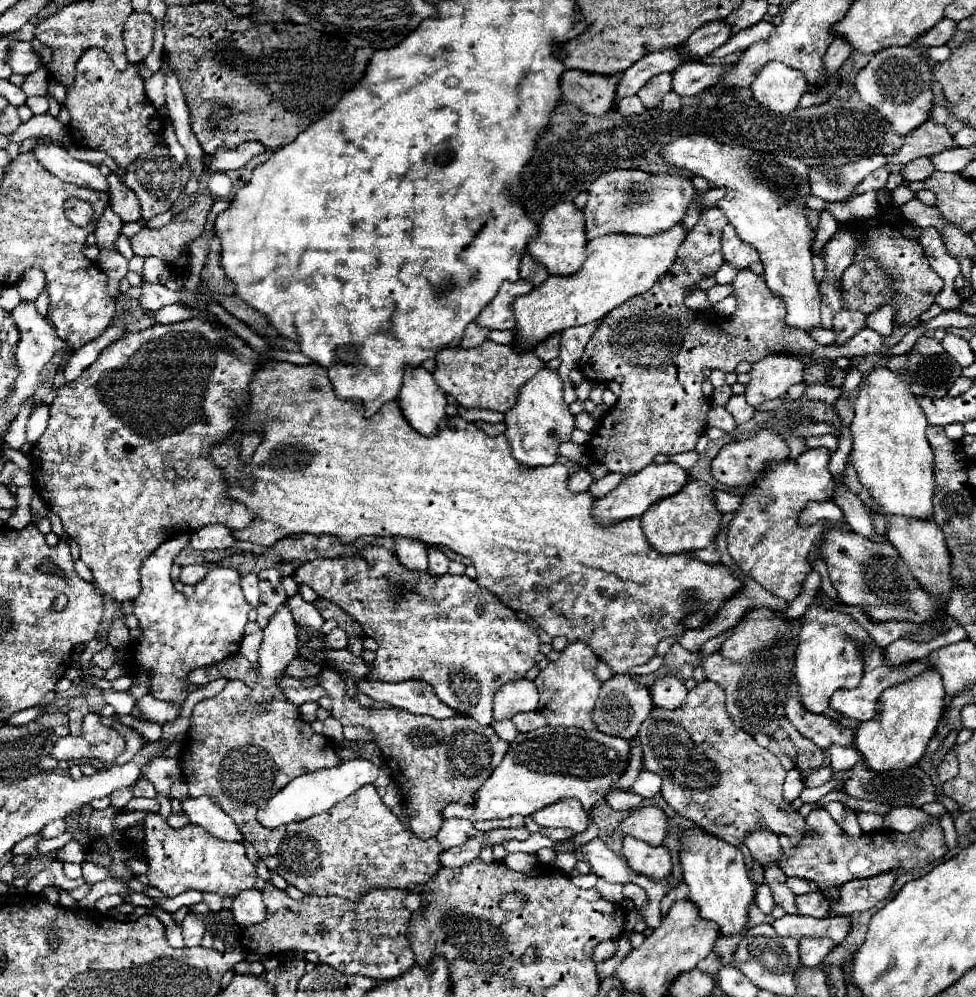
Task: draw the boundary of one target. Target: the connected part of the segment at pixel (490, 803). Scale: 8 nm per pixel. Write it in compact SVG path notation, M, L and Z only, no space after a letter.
M539 727L529 733L519 733L515 741L509 743L501 765L475 793L471 807L463 807L463 803L449 803L443 811L443 819L459 817L477 823L513 815L527 817L531 811L567 797L575 797L585 809L591 809L591 805L597 799L603 799L607 789L615 785L627 767L627 759L629 741L605 735L601 731L583 731L577 727Z

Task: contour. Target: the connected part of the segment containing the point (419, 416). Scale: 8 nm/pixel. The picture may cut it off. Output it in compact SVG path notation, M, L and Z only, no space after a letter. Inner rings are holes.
M423 367L405 369L399 407L407 423L425 437L435 435L447 421L447 395Z

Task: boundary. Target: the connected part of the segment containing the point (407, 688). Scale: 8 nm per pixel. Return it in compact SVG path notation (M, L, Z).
M361 679L357 687L377 703L387 703L397 709L405 709L415 715L431 715L435 719L451 719L459 713L451 711L443 701L437 699L433 687L425 681L403 681L403 683L379 683Z

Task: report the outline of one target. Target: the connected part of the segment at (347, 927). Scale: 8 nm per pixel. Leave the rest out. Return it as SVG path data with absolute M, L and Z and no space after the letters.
M267 881L263 889L267 919L251 927L239 927L241 945L245 951L259 955L313 951L319 955L321 963L341 973L365 975L375 981L395 979L415 963L413 951L405 939L411 919L411 911L403 907L405 893L407 889L373 889L359 901L319 895L305 895L295 901Z

